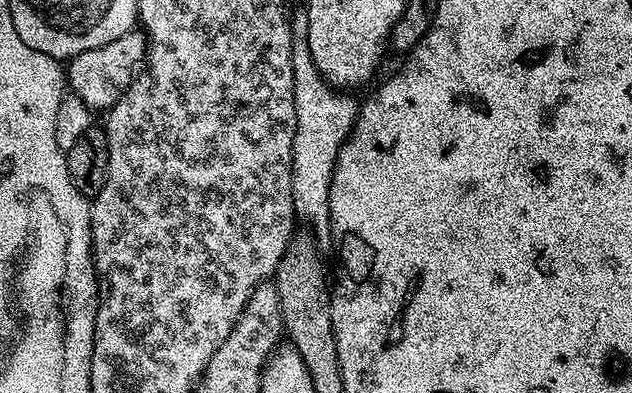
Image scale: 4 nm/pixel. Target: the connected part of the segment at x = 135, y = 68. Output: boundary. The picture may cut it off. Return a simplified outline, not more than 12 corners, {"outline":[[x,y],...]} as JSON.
{"outline":[[136,28],[65,66],[70,93],[106,112],[147,60]]}

